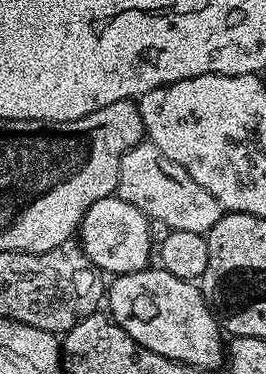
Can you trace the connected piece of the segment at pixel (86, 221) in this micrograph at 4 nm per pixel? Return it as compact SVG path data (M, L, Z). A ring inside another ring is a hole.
M117 194L104 197L96 201L96 205L92 205L92 209L88 209L82 218L80 244L83 253L91 259L98 271L110 277L147 270L156 247L148 233L149 224L150 220L144 213L140 213L140 209L136 209L136 205L128 205L128 201L119 199Z

